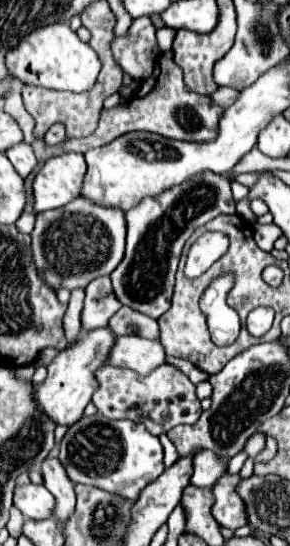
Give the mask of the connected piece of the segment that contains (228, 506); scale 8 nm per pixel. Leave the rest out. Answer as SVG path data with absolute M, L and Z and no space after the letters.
M225 473L213 487L213 495L215 495L215 505L211 509L213 517L217 519L217 523L221 527L227 529L239 529L243 525L247 525L247 511L245 511L245 503L243 499L237 495L237 485L239 485L241 477L239 475L229 475Z

